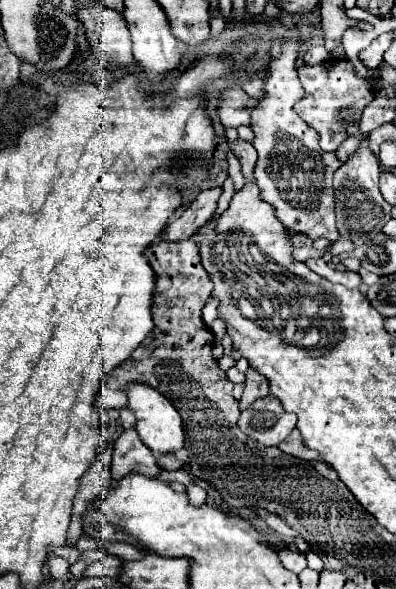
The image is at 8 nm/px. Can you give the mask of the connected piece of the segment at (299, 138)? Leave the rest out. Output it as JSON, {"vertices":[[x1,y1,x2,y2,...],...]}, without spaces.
{"vertices":[[287,32,283,36,279,54,273,56,269,62,269,78,261,88,263,96,251,112,251,130,255,132,253,146,259,152,253,178,257,188,261,190,261,200,269,202,275,208,275,216,285,228,305,234,313,240,327,238,335,242,339,238,339,232,335,228,333,212,333,174,335,168,339,168,343,162,333,152,323,152,319,148,319,134,293,112,293,104,303,98,303,88,295,70,299,44,301,36,297,32]]}

